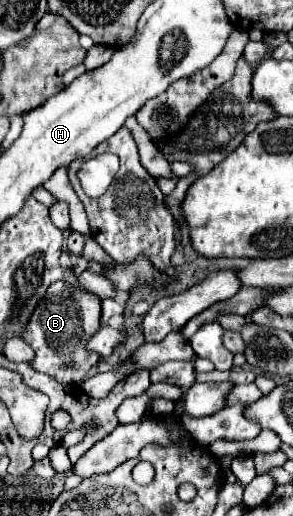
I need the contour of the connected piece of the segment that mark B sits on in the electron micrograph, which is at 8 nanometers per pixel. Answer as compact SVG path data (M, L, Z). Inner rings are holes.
M52 283L46 291L46 297L30 315L30 321L22 335L22 339L34 349L34 359L30 361L30 367L54 377L62 385L80 385L88 371L94 369L100 361L100 355L86 347L88 339L92 339L92 335L102 327L100 303L102 301L96 295L82 291L72 283Z

